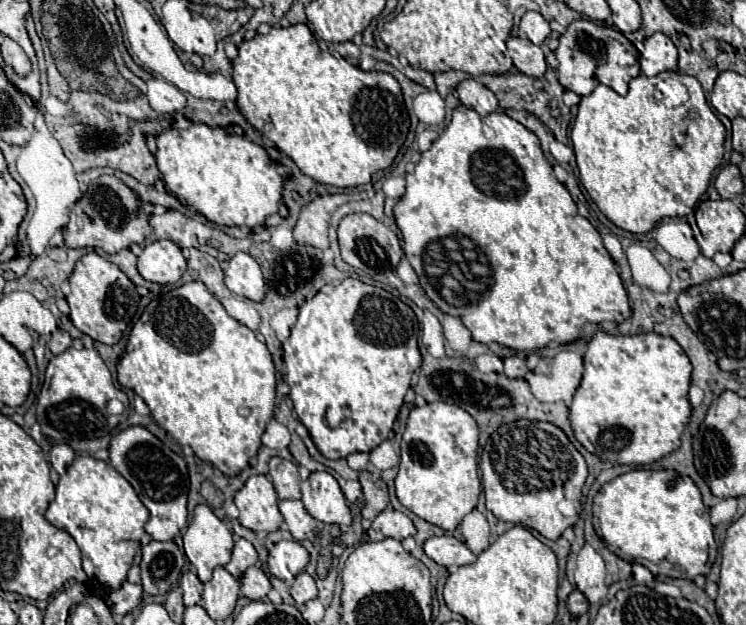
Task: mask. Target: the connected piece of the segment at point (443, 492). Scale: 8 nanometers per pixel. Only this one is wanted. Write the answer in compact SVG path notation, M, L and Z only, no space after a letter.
M442 401L414 407L400 443L400 469L396 475L400 503L424 521L452 533L464 515L476 507L482 492L478 446L479 428L470 413Z

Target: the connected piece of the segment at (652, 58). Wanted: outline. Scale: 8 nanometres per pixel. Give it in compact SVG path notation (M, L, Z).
M654 33L644 41L644 51L640 55L642 73L652 77L662 71L676 71L678 69L678 51L670 37L662 33Z

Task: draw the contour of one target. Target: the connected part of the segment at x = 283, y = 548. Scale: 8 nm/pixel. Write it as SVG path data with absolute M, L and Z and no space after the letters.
M280 541L270 551L268 565L276 577L282 577L280 565L286 565L292 575L298 575L308 565L308 559L310 559L308 551L298 541Z

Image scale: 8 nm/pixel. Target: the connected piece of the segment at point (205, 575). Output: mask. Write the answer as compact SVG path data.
M198 505L194 509L192 523L184 533L184 551L204 583L212 579L214 567L230 561L232 547L234 539L228 527L208 505Z

